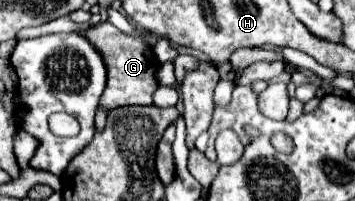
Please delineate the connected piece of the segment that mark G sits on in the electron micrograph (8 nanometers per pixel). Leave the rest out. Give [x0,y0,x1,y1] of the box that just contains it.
[82,23,158,109]

